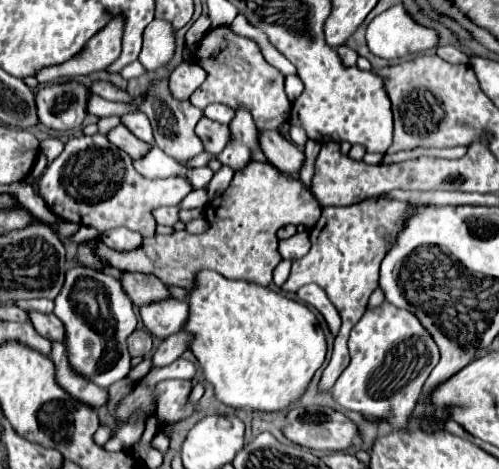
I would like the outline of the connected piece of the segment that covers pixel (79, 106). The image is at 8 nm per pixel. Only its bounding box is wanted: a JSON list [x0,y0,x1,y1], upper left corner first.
[37,81,87,131]

